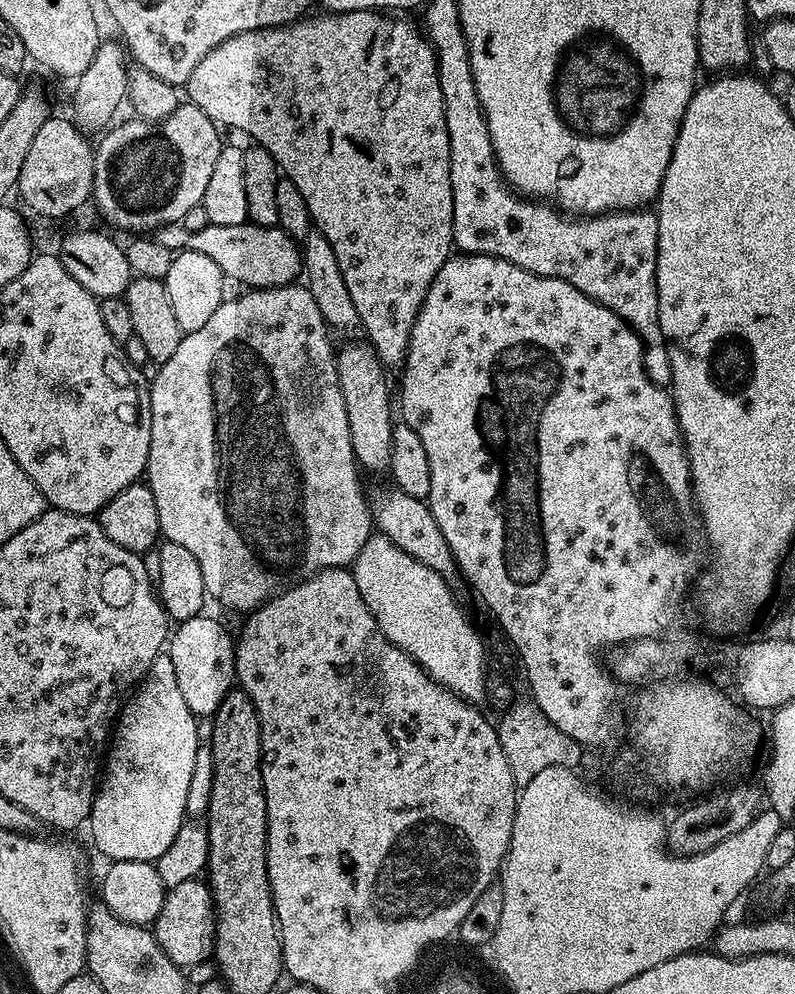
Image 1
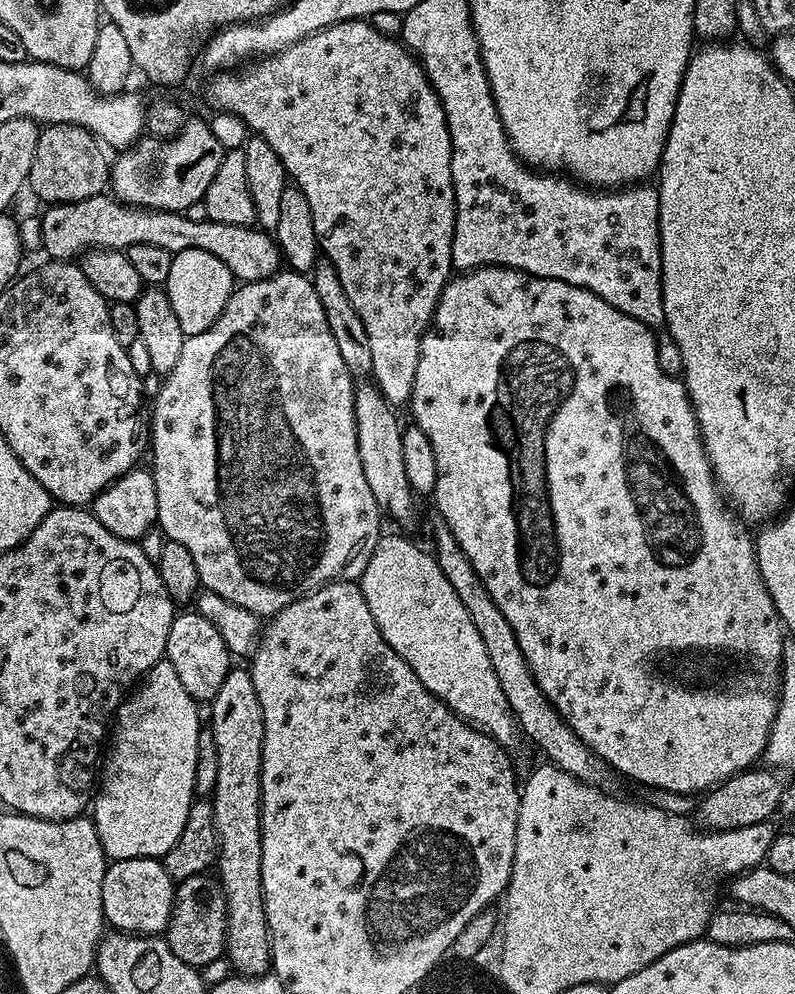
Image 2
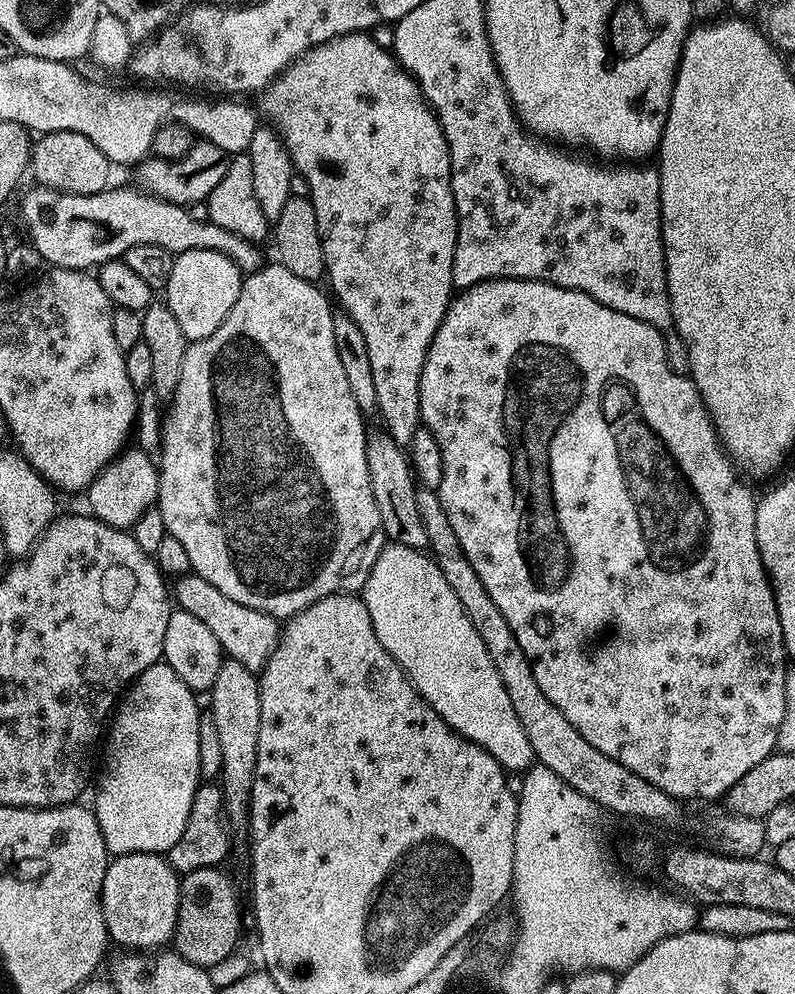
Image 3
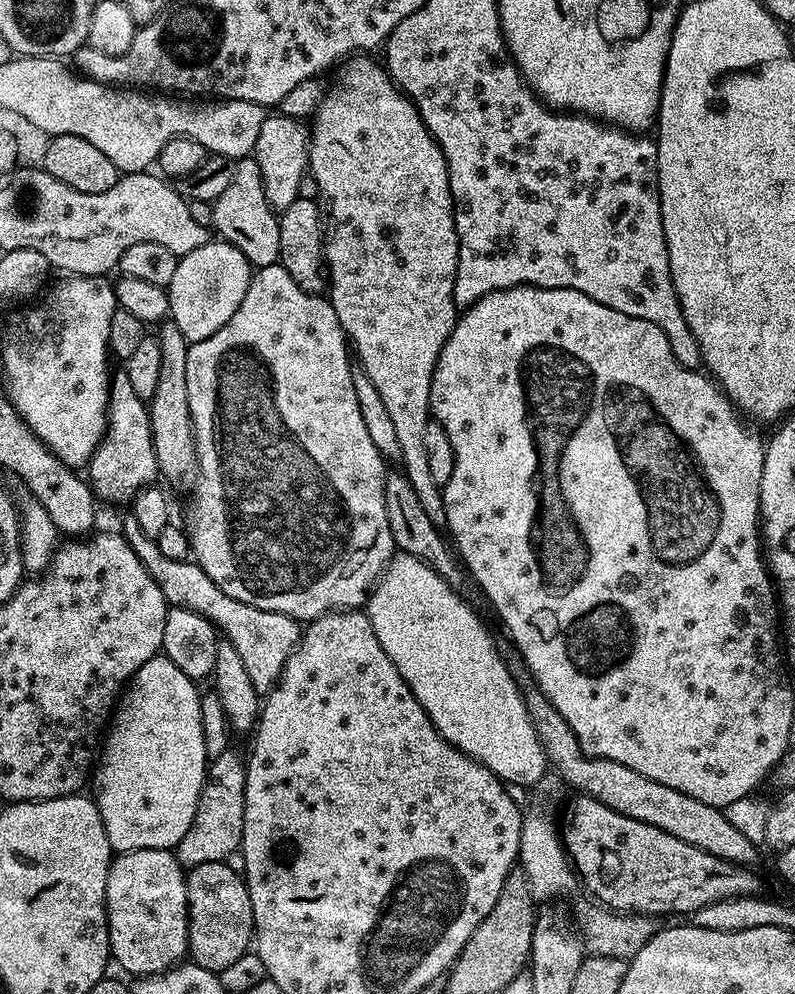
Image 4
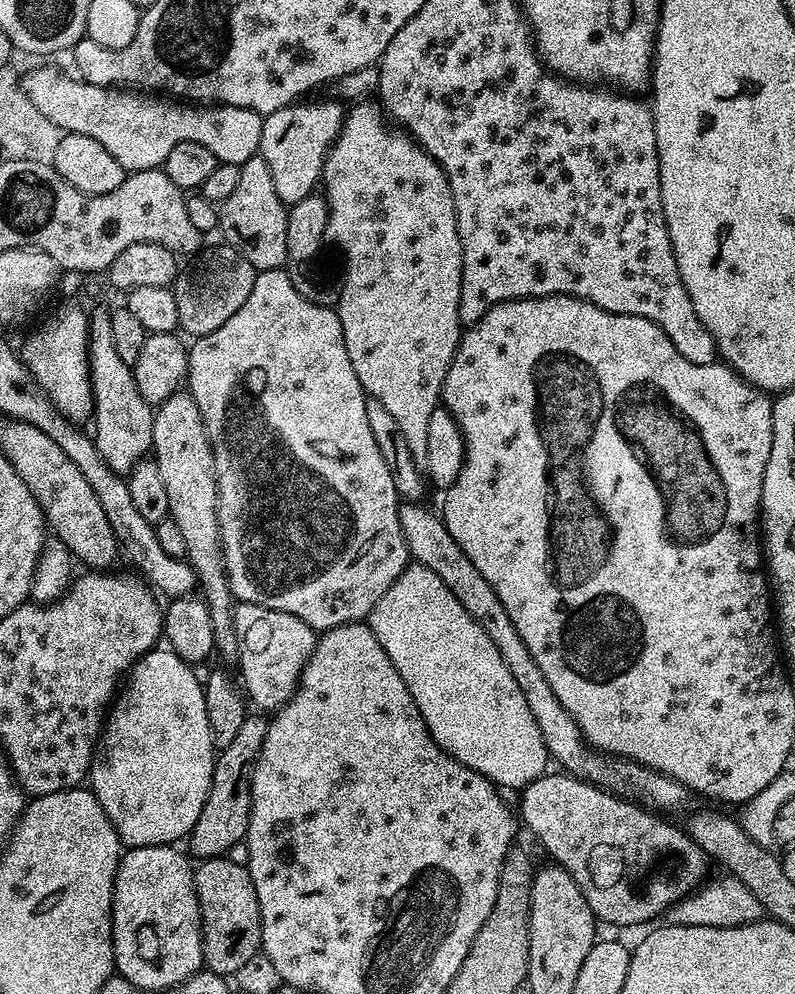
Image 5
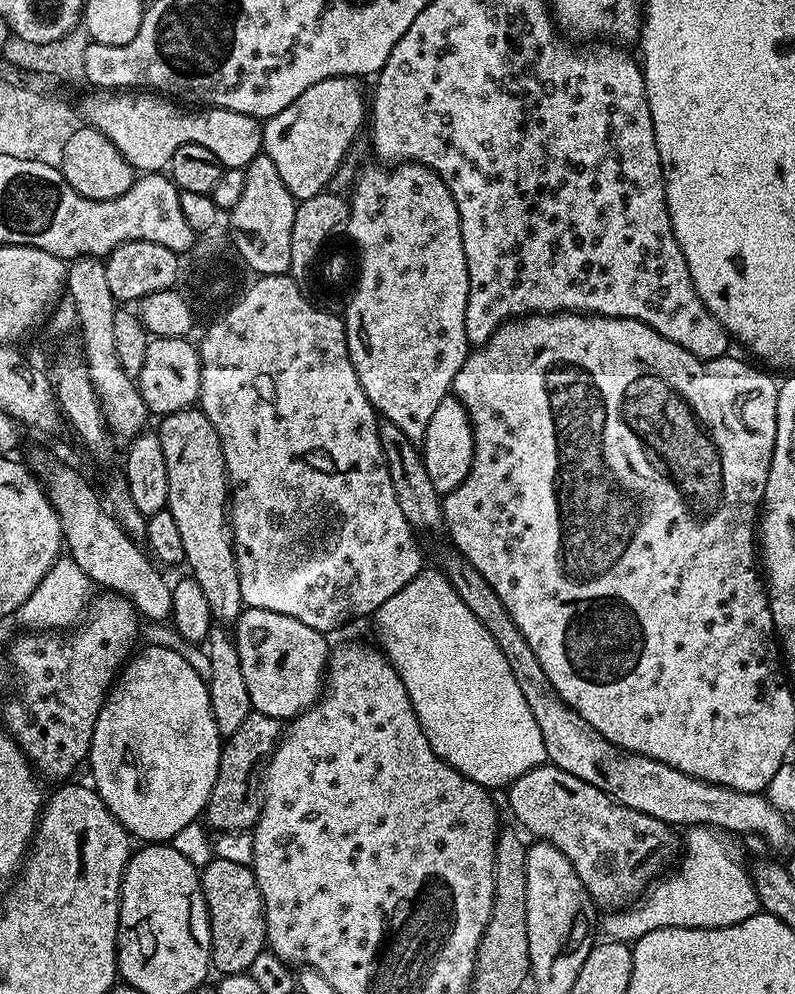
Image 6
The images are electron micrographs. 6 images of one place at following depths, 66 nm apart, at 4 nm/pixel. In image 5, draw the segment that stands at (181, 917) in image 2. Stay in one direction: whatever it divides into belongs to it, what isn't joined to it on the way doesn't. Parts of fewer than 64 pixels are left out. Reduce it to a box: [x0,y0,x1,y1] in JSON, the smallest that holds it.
[192,855,262,978]

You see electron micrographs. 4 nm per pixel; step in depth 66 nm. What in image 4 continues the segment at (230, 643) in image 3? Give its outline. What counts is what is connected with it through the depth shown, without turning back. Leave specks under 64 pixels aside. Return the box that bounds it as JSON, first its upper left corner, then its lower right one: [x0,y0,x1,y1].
[122,514,301,694]

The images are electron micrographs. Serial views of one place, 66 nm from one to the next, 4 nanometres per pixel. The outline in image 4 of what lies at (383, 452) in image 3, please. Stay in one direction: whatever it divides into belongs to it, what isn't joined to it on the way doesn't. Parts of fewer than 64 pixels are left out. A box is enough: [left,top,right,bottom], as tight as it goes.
[384,474,470,593]

